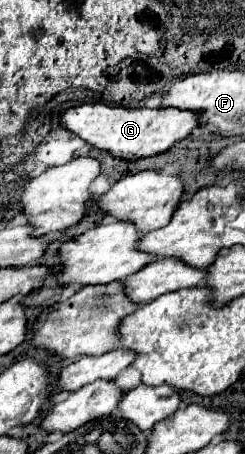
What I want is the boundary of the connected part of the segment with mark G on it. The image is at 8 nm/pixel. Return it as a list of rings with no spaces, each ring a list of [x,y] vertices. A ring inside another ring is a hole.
[[[83,104],[77,108],[63,110],[59,114],[61,126],[73,136],[85,140],[97,150],[105,150],[119,160],[139,160],[145,156],[161,154],[169,150],[175,142],[183,140],[197,128],[197,116],[189,110],[179,108],[153,108],[153,110],[127,110],[109,104]]]

